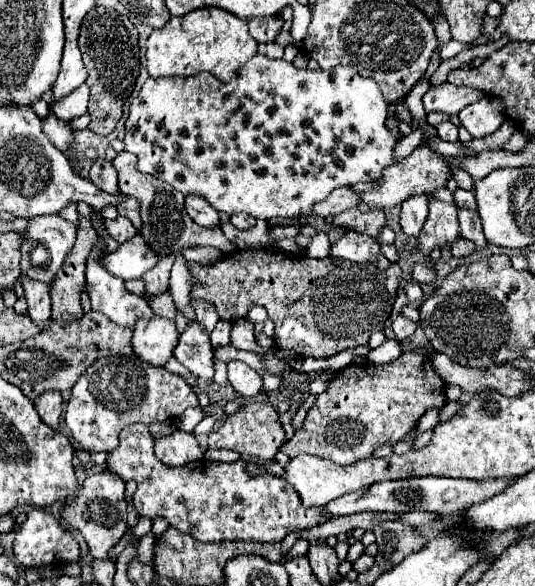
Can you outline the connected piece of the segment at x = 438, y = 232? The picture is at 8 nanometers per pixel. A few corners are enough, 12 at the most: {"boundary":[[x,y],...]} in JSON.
{"boundary":[[429,198],[429,216],[419,234],[419,250],[459,238],[457,208]]}

